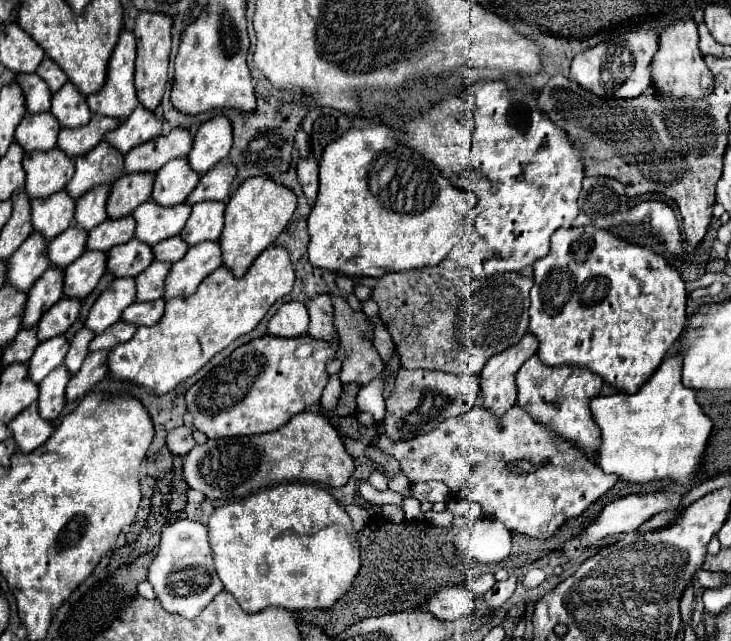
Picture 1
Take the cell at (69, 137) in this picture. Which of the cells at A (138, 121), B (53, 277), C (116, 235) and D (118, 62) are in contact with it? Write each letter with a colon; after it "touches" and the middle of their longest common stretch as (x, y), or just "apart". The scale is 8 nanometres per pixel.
A: touches (110, 130)
B: apart
C: apart
D: touches (107, 116)

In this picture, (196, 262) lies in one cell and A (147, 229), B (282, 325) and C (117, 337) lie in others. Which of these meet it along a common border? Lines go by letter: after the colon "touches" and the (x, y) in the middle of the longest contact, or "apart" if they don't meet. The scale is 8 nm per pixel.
A: apart
B: apart
C: apart

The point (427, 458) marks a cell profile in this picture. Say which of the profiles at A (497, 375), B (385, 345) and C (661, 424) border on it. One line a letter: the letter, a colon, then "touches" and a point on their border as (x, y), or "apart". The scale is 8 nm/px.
A: touches (492, 412)
B: apart
C: touches (603, 470)

